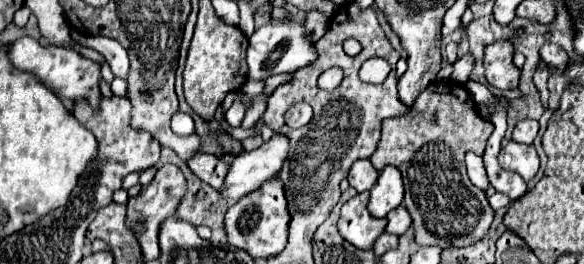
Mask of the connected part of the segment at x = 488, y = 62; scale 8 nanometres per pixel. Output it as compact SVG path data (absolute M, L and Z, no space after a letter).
M498 40L486 48L484 70L490 86L496 86L500 90L518 88L520 68L512 64L512 54L514 54L514 48L508 40Z

